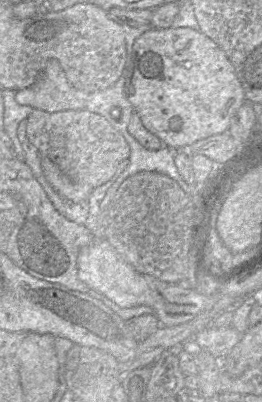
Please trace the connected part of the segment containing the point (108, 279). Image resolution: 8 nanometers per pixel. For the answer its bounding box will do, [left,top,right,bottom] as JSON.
[77,238,218,326]

